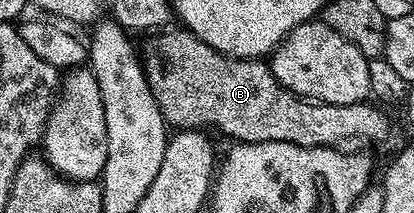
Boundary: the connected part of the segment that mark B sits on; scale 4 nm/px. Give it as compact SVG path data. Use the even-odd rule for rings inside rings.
M177 29L178 31L163 30L150 44L146 47L146 57L144 53L144 70L146 80L152 89L152 93L156 97L156 105L160 109L160 113L164 116L167 124L171 128L181 129L183 131L193 131L195 129L207 129L206 127L215 127L222 135L231 135L231 140L239 143L267 143L268 141L284 141L292 145L300 145L301 147L337 147L345 148L345 143L351 143L351 148L362 149L365 143L382 143L390 135L390 123L386 120L386 115L382 111L377 111L374 107L369 107L369 102L363 101L353 103L352 105L332 105L331 103L320 103L303 99L300 95L294 95L284 85L280 85L280 81L276 81L276 77L270 72L269 66L265 62L257 59L236 59L233 55L225 55L216 49L212 49L212 45L208 45L204 41L197 39L195 35L191 35L185 29Z

